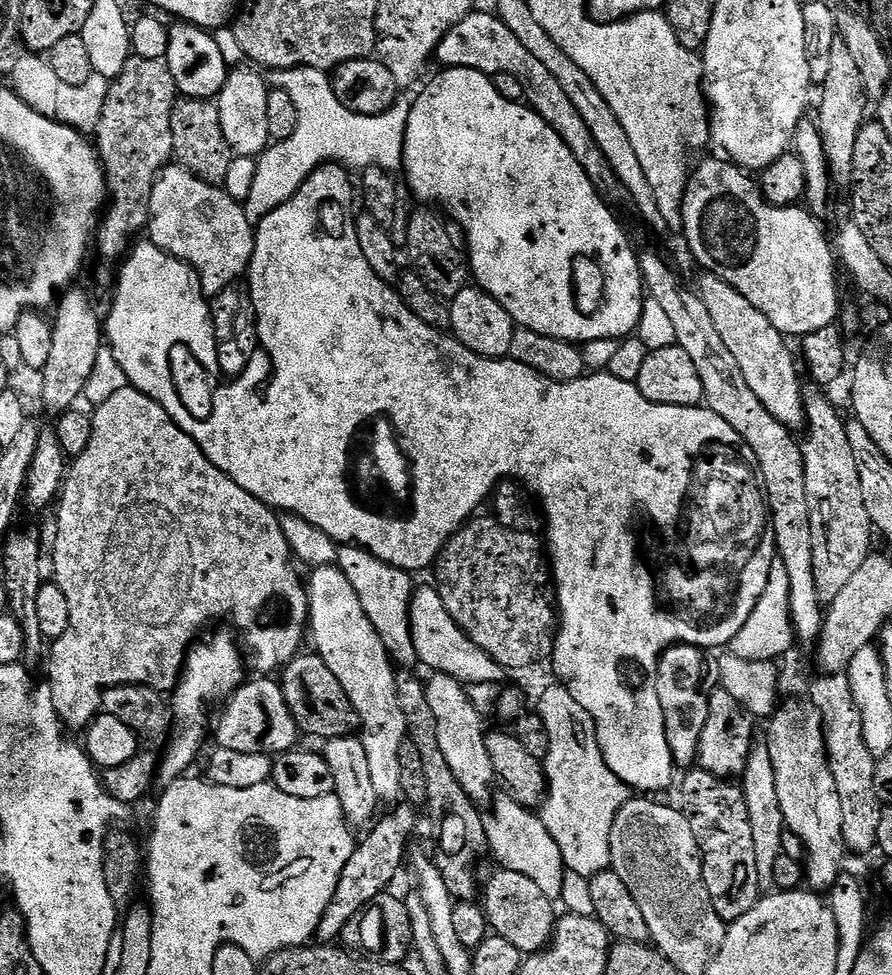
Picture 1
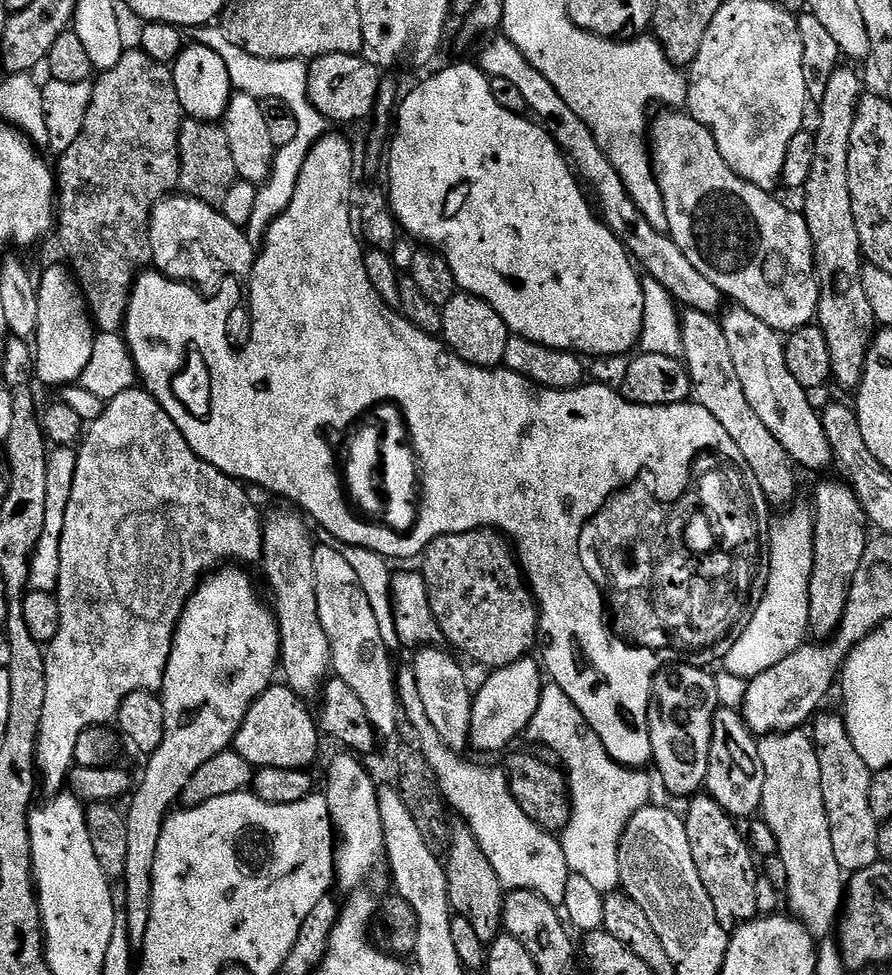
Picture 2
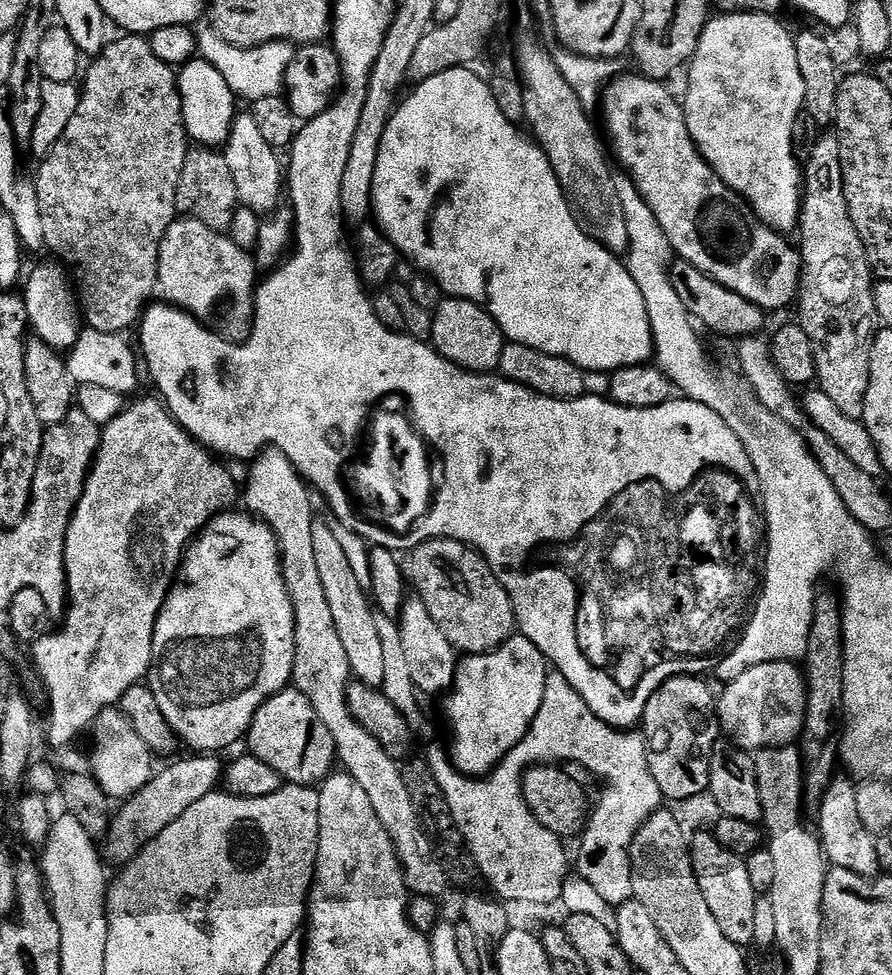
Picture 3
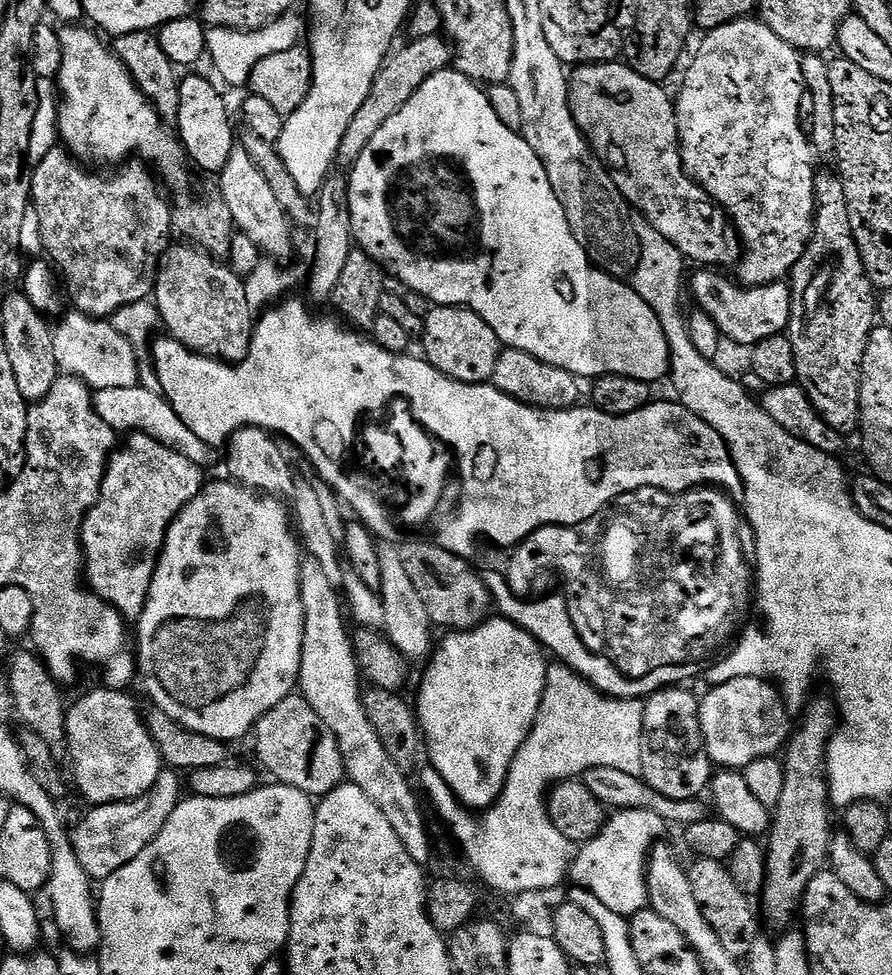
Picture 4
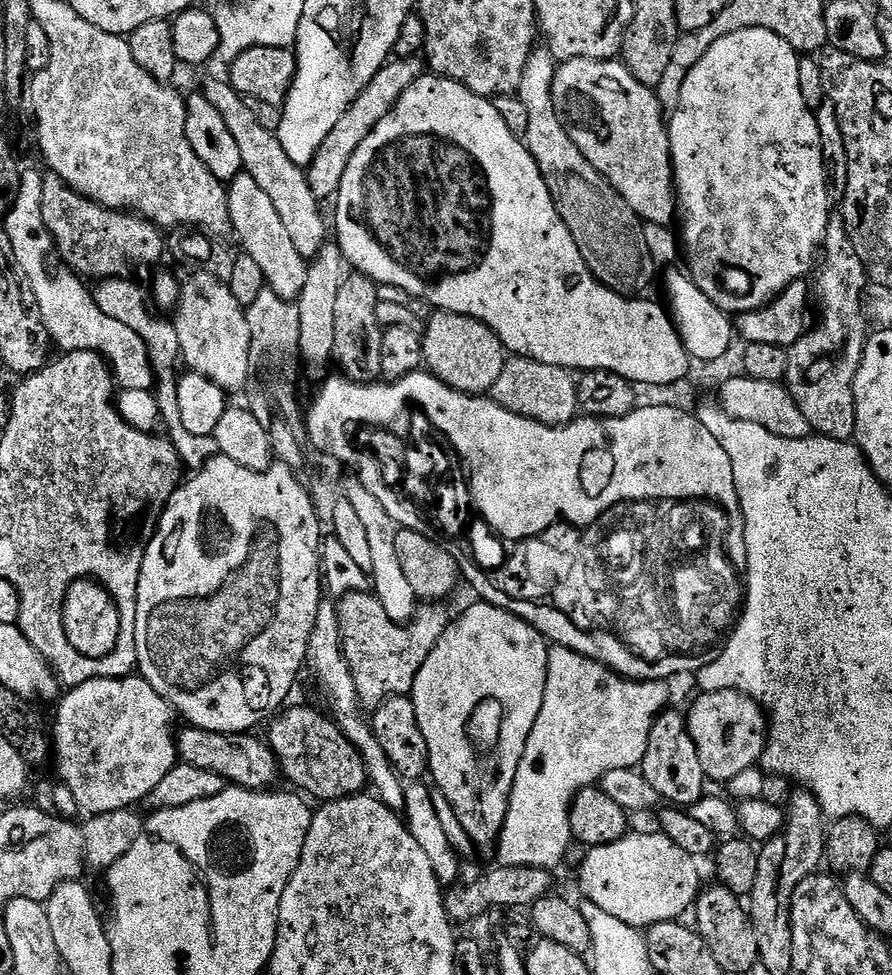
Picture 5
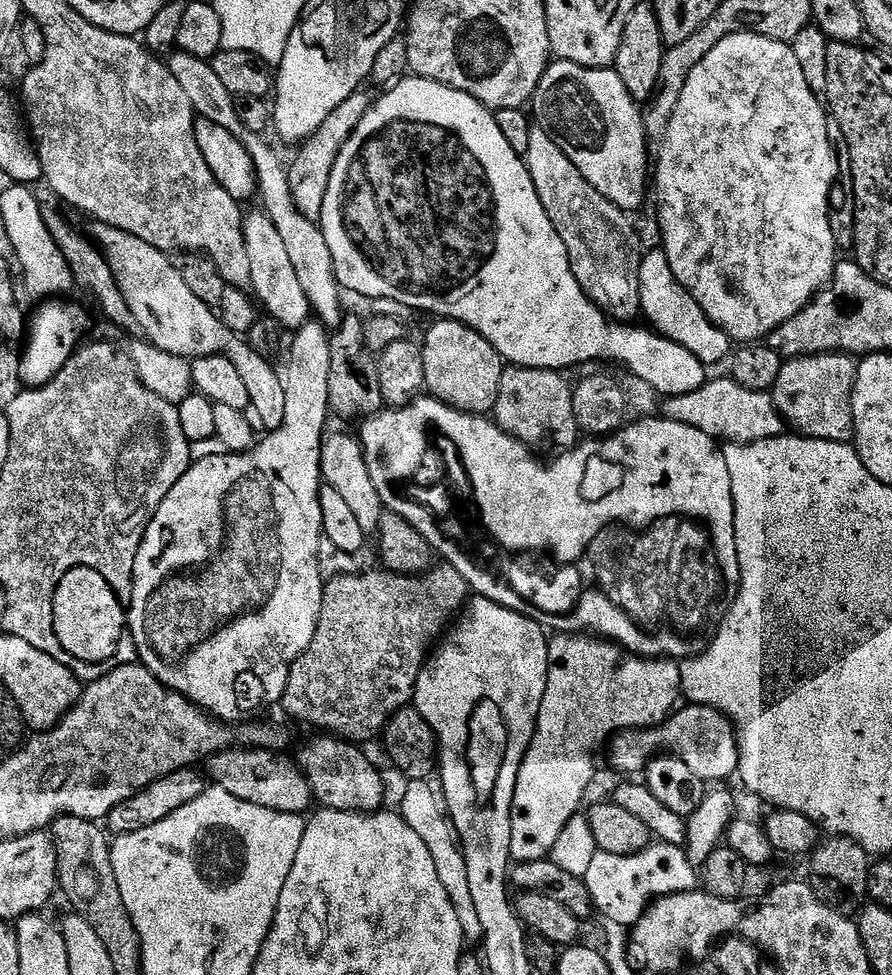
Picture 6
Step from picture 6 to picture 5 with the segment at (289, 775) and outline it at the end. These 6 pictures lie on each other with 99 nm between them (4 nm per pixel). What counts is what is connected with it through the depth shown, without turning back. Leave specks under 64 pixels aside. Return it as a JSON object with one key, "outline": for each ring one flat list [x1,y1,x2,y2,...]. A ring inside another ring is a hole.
{"outline":[[191,726,181,727,176,733,176,755,179,763,198,766,202,770,214,770,229,785,238,788,249,788,251,792,262,792,273,787,277,779,281,779,280,764,276,761,276,755,263,739,260,740,256,734,245,734,243,732,207,732,201,728]]}

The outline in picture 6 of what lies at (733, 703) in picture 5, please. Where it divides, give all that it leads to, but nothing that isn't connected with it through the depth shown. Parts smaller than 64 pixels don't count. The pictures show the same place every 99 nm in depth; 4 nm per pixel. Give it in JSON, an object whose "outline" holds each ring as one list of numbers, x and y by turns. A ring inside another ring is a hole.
{"outline":[[689,703,687,707,673,711,663,724,655,728,630,728,615,733,607,745,609,762,620,772,643,773,657,754,665,752,686,762,686,766,706,782,728,782,724,780,731,776,733,779,740,767,740,741,736,739,731,719,705,704]]}

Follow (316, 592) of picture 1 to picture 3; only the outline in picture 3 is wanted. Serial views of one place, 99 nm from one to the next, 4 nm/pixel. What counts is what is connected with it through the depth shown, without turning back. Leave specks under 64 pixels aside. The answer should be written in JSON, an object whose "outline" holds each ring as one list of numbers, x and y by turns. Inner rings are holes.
{"outline":[[322,522,313,523,312,530,318,574,322,577,322,587,326,589,326,599,330,602,330,615,334,618,334,626,338,629,342,647,346,649,346,658,352,667,353,677,359,683,381,689,385,677,384,655,377,627,374,626,376,612,369,593,358,584,345,551,333,537,333,531]]}

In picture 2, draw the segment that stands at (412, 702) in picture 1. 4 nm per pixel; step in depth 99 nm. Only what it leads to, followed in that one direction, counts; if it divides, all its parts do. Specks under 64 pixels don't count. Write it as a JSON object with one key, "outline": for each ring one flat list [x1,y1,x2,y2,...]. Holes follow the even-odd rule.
{"outline":[[463,822,453,823,446,847,446,859,443,861,444,873,448,879,448,897,453,913,466,918,478,938,487,946,501,935,504,923,504,898,506,889,500,884,494,867,482,852,478,839]]}

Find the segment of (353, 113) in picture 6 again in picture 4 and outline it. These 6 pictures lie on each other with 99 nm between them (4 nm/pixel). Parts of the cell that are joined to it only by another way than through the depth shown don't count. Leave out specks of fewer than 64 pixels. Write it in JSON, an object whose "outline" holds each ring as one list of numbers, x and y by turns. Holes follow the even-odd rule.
{"outline":[[443,35,409,39,407,43,405,48,397,47,385,60,380,72,374,78,374,86,366,102,362,102,358,114,354,114,354,122,350,122,350,127,342,138,338,157,341,165,355,164,362,150,366,150,370,138,374,138,374,134,378,134,378,130,382,130,382,126,386,126,386,122,390,122,390,118,394,118,394,114,398,114,398,110,402,110,402,106,406,106,406,102,414,98,422,82,426,82,434,74,445,71,453,63,454,49]]}

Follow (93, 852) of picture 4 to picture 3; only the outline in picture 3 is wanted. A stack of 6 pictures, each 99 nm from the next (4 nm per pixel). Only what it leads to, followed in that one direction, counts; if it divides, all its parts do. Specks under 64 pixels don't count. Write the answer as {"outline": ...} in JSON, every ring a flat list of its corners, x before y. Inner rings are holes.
{"outline":[[192,754,189,757,189,760,173,759,169,763,173,764,161,772,159,769,141,792,119,805,106,837,108,856,114,863,127,866,142,851,145,844,150,843,158,834,162,834,162,830,178,822,178,818,182,818,182,814,190,810,190,806,202,802,202,798,206,798,221,787,226,764,225,761,220,761,219,755]]}

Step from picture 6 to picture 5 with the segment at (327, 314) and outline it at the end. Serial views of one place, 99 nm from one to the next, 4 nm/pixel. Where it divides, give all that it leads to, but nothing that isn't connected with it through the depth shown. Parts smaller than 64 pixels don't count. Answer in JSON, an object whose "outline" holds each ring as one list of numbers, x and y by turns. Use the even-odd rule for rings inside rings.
{"outline":[[227,79,210,81,202,88,202,95,222,116,222,122,226,122,226,130,230,130,230,135,234,137,238,151,242,154,244,172,250,178,254,178,254,182,258,182,258,186,267,194,270,202,274,202,274,210,278,210,286,235,290,237,290,242,294,242,294,250,298,250,298,254,310,262,329,239,330,228,329,225,328,228,324,225,324,216,320,213,321,201,314,198,305,169,290,162,276,134,266,130,266,126,262,126,258,118,254,118,254,110,250,110,248,101,232,89]]}

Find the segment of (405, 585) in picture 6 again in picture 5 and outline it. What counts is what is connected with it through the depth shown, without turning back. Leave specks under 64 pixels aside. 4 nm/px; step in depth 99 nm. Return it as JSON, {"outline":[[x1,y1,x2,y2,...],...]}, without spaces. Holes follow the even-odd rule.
{"outline":[[371,591,350,592,339,597,336,613,340,619,340,641,344,643,344,657,352,671,361,705,375,706,391,696,411,693,422,662,430,658,430,650,434,650,449,626,450,615,444,607,440,602,417,607,411,621,402,625,392,621]]}

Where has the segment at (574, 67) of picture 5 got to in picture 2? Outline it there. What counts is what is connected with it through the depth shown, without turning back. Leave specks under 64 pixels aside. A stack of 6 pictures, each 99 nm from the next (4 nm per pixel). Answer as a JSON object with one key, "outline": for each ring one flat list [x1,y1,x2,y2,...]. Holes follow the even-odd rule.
{"outline":[[664,110,661,113,661,116,657,120,655,117,650,124,650,157,656,182,662,192,666,208,667,235,671,236,678,246,678,250,682,250,682,254,686,254,686,258,690,258,690,263,700,273,706,274,706,278,710,278,710,282,714,282,714,286,721,294,727,297,727,299,729,296,732,302,735,302,739,307,750,310,750,314,754,314,754,318,762,318,762,322,766,322,766,326,770,326,774,331,781,334,791,334,813,323,818,310,818,302,820,301,820,282,818,279,818,265,816,263,816,245,812,243,812,235,808,229,808,223,803,211,796,209,795,212,794,209,787,208,784,204,779,204,772,197,772,194,769,194,765,189,749,184,747,180,742,179,729,166,726,158,722,158,722,150,718,150,718,142,714,142,714,134,710,134,710,130,706,126,702,126,702,122,698,122,687,111]]}

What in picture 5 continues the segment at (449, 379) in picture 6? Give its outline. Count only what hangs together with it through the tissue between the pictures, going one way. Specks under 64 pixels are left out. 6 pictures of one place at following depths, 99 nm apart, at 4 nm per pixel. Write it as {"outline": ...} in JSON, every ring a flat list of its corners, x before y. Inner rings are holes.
{"outline":[[436,310,426,322,422,339,423,367,433,376,467,396,484,396,491,393,494,382,498,382,498,374,502,374,506,349,501,340,481,320]]}

